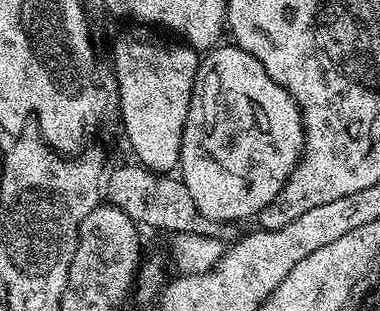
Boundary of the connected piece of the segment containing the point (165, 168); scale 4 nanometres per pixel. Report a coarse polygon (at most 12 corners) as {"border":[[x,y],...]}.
{"border":[[113,44],[117,111],[136,163],[180,165],[198,49]]}

